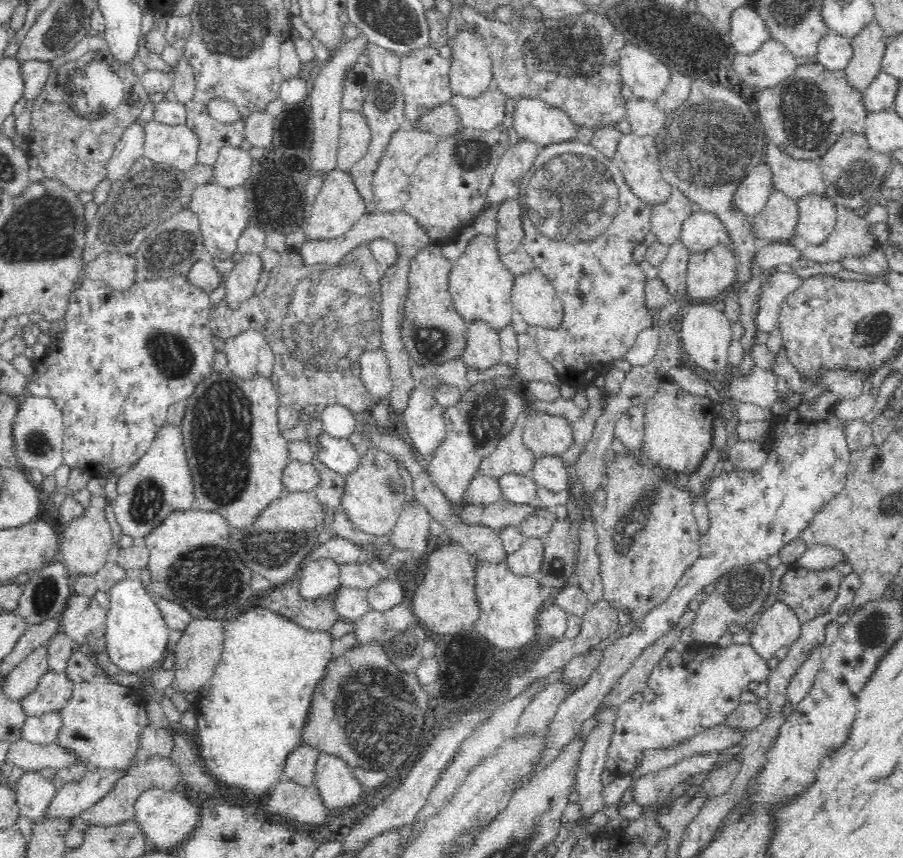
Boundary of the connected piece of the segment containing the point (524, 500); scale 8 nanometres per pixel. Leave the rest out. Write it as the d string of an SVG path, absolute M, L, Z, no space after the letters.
M510 472L500 475L497 481L501 490L501 500L520 505L536 506L538 504L536 495L538 486L532 478Z

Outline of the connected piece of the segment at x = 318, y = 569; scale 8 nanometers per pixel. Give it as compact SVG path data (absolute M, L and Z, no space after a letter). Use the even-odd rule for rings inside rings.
M320 559L303 566L294 580L298 580L298 595L304 601L317 601L332 595L341 587L340 568L332 561Z

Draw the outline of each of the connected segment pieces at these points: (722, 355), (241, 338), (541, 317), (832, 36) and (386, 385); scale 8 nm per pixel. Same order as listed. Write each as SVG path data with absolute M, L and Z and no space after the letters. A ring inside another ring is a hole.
M690 304L685 311L685 315L681 318L679 339L685 353L686 362L692 367L701 367L702 369L710 372L717 372L721 375L721 371L728 368L728 348L732 342L731 332L732 322L725 315L724 312L717 310L714 304Z
M246 329L244 332L238 333L236 336L224 340L224 350L226 354L227 366L235 376L239 378L252 378L254 372L260 372L263 376L270 379L273 371L273 351L269 341L260 331L254 329Z
M538 268L515 275L511 297L516 316L528 325L557 327L563 317L563 304L554 285Z
M828 31L817 44L817 62L829 71L843 70L850 62L853 50L850 39Z
M376 349L363 352L359 357L359 364L362 368L362 381L370 394L379 401L386 401L394 388L394 383L385 351Z

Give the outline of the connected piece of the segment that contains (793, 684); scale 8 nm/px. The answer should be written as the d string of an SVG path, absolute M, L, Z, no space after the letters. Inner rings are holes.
M820 649L814 650L814 652L810 654L810 658L802 664L802 668L796 672L796 675L794 675L788 683L786 688L786 703L792 704L794 708L800 705L800 702L802 702L802 700L808 696L810 690L812 690L813 682L823 663L820 654Z

